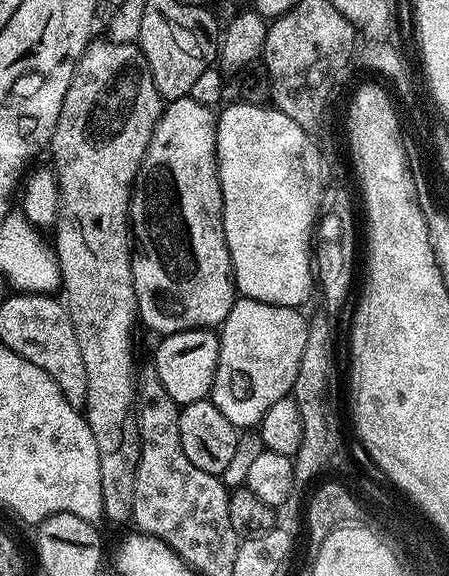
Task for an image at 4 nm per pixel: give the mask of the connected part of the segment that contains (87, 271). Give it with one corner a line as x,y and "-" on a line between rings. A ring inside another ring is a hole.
110,38
94,39
86,48
85,53
73,69
71,86
63,98
63,106
59,110
57,125
53,131
51,149
53,161
51,167
57,177
55,199
57,211
55,213
55,229
57,228
57,256
55,262
61,267
60,291
65,292
63,303
69,312
69,317
75,330
75,338
79,338
79,351
83,354
83,366
87,366
87,398
83,415
91,426
91,434
95,434
95,446
99,446
99,478
101,479
101,493
103,494
104,519
115,524
129,524
133,519
135,506
135,474
141,457
141,431
137,425
137,410
139,407
139,368
133,361
133,327
138,327
137,299
133,285
133,257
131,255
131,219
130,201
133,194
133,182
137,178
137,171
141,169
143,158
147,154
147,146
153,137
153,131
161,120
163,101
159,90
155,86
155,78
151,78
151,70
147,66
147,58
136,43
124,44

